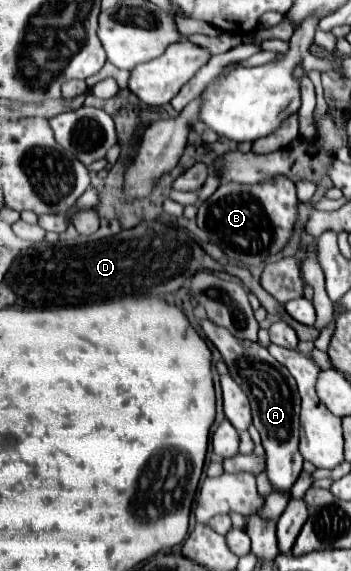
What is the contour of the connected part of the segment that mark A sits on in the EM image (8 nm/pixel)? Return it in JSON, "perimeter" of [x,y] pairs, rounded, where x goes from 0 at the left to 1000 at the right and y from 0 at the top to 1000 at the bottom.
{"perimeter":[[[570,560],[570,571],[575,571],[587,592],[632,620],[632,627],[655,648],[655,658],[672,665],[672,673],[701,687],[701,694],[712,701],[724,746],[741,757],[746,781],[758,788],[758,830],[775,848],[775,858],[781,862],[826,862],[860,827],[860,809],[866,809],[866,802],[849,792],[855,690],[843,683],[843,665],[735,599],[678,595],[644,574],[627,574],[598,560]]]}

